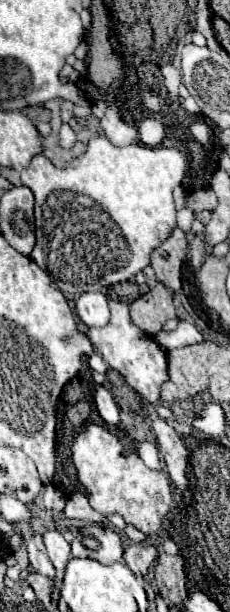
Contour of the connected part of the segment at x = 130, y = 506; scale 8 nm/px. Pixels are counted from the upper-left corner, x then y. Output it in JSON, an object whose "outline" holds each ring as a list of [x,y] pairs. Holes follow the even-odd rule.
{"outline":[[[88,425],[72,443],[72,461],[78,471],[80,483],[88,491],[90,507],[102,515],[118,513],[126,525],[134,525],[146,535],[148,543],[156,541],[162,519],[166,517],[172,495],[168,475],[162,471],[148,469],[138,453],[126,453],[124,445],[102,425]],[[124,471],[124,475],[120,475]]]}

